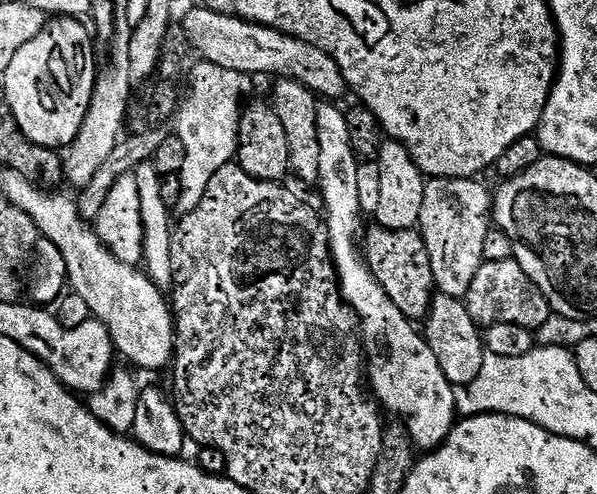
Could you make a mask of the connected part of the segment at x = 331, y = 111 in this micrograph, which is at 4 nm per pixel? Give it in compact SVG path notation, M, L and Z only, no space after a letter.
M324 102L317 109L320 146L317 191L320 191L323 201L323 220L329 230L329 247L337 269L337 283L345 302L357 312L361 327L367 385L378 406L386 414L394 413L397 416L394 418L405 426L418 450L440 449L453 434L453 427L459 420L456 388L443 373L435 351L431 351L418 326L405 317L387 291L383 291L359 248L363 214L359 205L357 171L361 163L352 149L346 112L340 109L332 102Z

